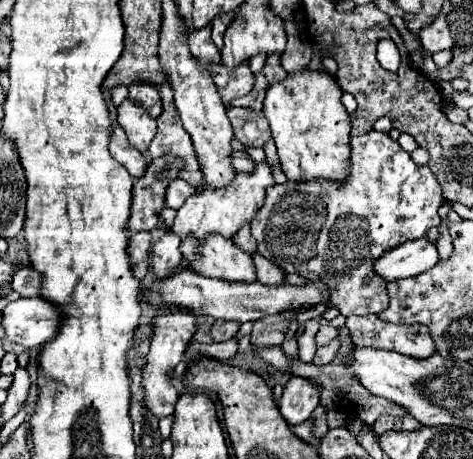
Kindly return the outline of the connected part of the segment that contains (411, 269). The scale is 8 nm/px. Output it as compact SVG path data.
M423 236L419 240L409 240L385 252L385 256L381 256L375 262L375 272L381 274L385 280L397 280L427 272L437 262L439 262L437 242Z

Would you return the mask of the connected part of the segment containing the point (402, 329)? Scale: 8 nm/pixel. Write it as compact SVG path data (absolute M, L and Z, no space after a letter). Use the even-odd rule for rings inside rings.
M377 314L349 316L347 330L355 346L375 346L385 350L397 350L413 358L425 358L435 352L429 328L423 324L389 324Z

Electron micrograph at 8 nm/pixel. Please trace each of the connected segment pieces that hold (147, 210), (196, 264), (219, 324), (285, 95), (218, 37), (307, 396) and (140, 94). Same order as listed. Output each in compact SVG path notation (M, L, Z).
M163 156L151 162L147 172L133 184L133 204L127 232L149 232L159 224L159 212L165 206L165 190L177 178L181 160Z
M205 236L205 240L181 240L179 246L183 258L189 262L193 272L239 282L255 282L255 266L247 252L243 252L231 238Z
M215 320L215 324L211 326L211 338L215 342L227 342L229 338L233 338L239 330L237 322L227 322L227 320Z
M303 68L301 72L287 74L287 78L277 84L269 84L263 114L269 120L281 170L287 180L303 182L311 178L347 178L351 124L341 96L343 90L327 70Z
M221 14L221 16L213 18L213 42L219 50L223 48L223 34L225 34L231 20L233 20L233 14Z
M293 376L287 382L283 396L277 404L279 404L281 416L289 424L301 424L319 406L319 400L321 400L321 388L315 382L311 382L309 378Z
M133 84L129 88L129 98L137 104L143 104L147 114L151 118L157 118L161 114L161 98L159 98L159 88L153 84Z

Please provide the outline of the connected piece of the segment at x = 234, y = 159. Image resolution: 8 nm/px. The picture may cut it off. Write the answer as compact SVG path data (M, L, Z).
M233 150L233 152L229 154L229 160L231 160L233 168L239 170L239 172L249 172L249 170L253 168L253 160L251 160L247 154L239 152L239 150Z

